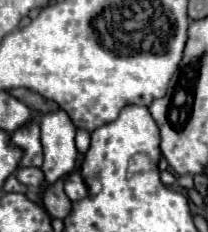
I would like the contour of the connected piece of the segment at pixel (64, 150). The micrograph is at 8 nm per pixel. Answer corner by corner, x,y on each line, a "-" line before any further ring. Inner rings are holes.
51,111
41,117
41,143
45,153
43,173
45,185
55,183
59,177
65,177
75,167
77,149
75,149
75,125
71,117
63,111

